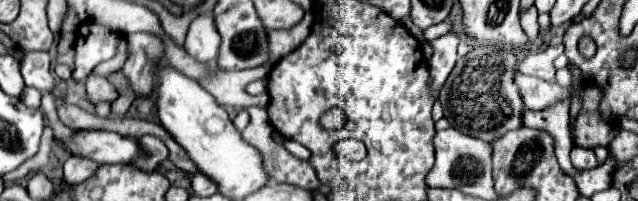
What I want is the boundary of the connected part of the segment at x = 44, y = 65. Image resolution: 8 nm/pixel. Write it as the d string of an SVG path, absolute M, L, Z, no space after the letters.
M24 51L20 71L28 87L56 91L56 81L50 75L50 55L44 51Z

